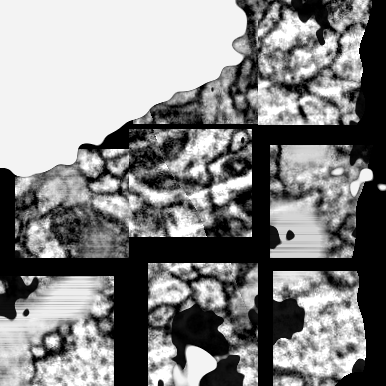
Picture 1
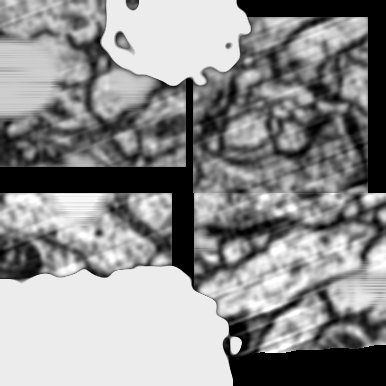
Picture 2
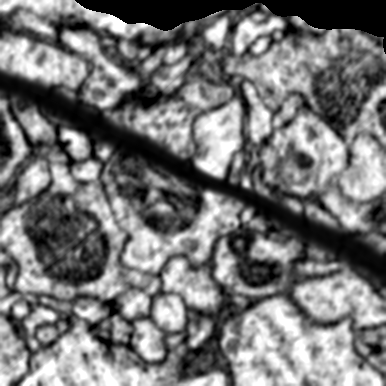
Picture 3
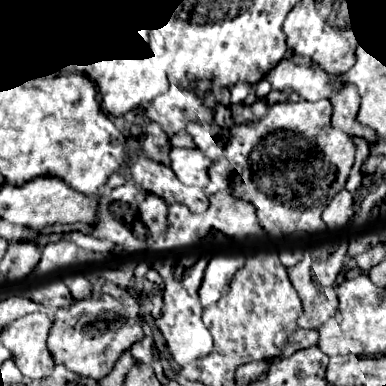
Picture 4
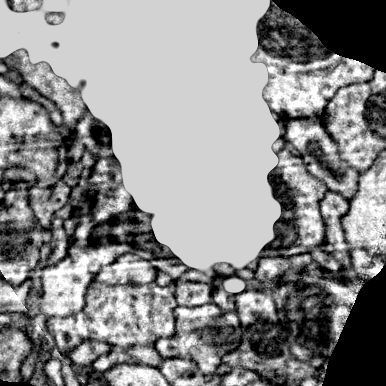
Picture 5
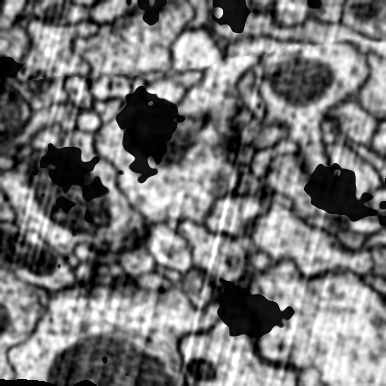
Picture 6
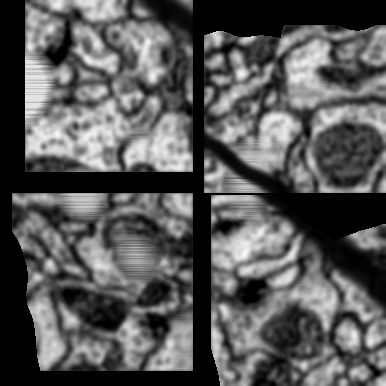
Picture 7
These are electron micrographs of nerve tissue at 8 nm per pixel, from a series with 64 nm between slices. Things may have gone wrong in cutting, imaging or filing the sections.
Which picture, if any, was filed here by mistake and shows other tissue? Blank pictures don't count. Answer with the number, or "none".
2

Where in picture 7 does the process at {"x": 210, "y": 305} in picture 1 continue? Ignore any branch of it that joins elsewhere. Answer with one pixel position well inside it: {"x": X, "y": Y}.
{"x": 84, "y": 42}

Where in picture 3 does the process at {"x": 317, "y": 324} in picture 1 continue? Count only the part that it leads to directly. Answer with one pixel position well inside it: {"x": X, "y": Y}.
{"x": 281, "y": 368}

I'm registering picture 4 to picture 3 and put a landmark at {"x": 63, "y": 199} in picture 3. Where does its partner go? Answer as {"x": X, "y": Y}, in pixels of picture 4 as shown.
{"x": 305, "y": 207}

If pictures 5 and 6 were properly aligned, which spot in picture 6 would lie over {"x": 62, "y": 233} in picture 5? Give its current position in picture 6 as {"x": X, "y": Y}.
{"x": 251, "y": 102}

